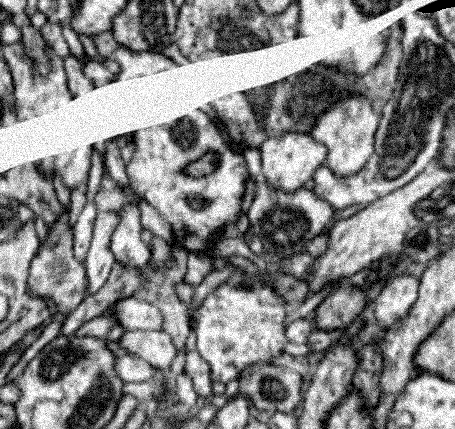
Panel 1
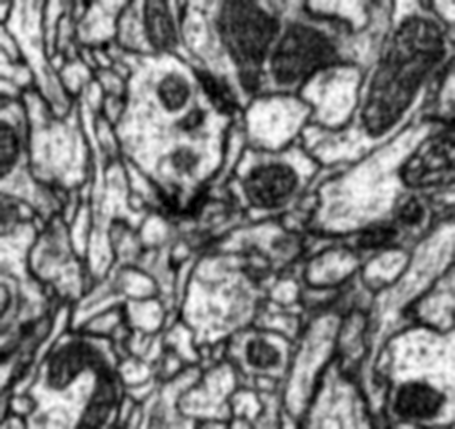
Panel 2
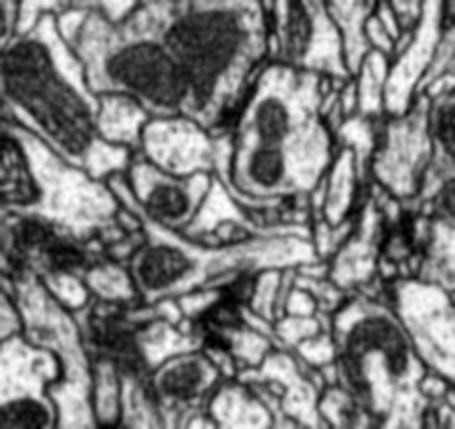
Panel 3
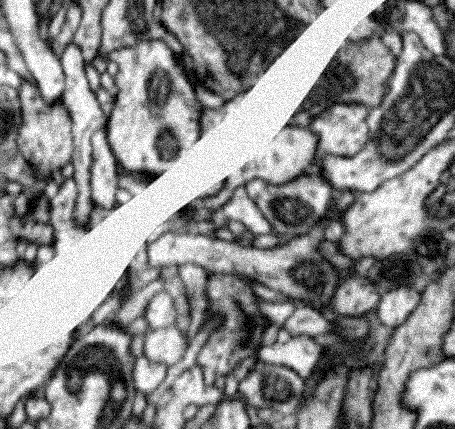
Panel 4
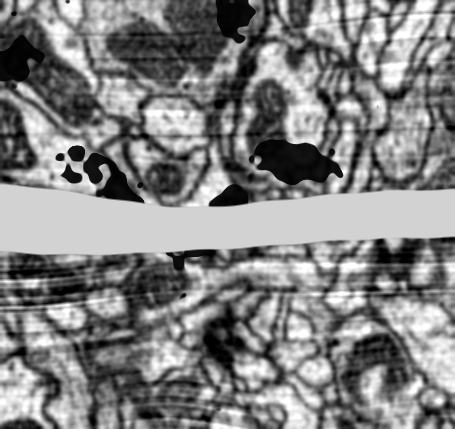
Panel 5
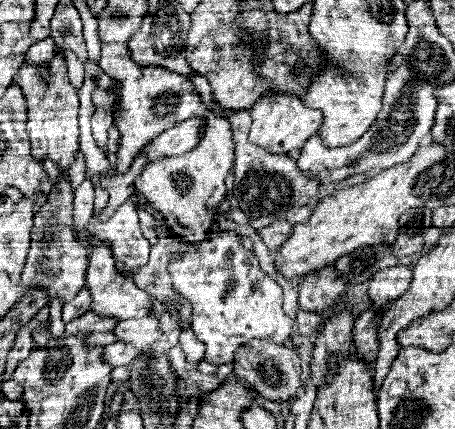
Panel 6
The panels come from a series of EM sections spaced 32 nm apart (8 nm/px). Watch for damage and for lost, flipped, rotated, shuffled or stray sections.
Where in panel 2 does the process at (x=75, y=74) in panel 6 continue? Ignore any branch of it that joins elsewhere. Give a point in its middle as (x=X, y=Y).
(x=72, y=76)

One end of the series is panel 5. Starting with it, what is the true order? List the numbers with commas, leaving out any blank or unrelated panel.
5, 3, 4, 2, 1, 6

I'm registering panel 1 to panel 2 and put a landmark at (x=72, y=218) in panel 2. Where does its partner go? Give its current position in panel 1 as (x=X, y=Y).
(x=75, y=226)

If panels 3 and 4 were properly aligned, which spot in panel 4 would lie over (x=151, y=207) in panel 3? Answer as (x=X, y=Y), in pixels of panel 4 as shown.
(x=314, y=218)

